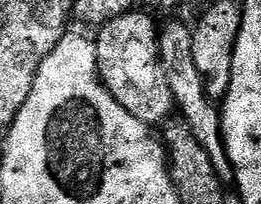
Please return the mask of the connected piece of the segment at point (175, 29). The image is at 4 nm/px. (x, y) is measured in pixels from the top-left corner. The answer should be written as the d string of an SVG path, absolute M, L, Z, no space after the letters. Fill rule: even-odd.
M177 21L166 25L159 34L159 60L162 63L162 72L165 73L166 84L173 93L175 107L180 118L184 119L193 137L197 137L201 149L209 155L209 161L213 163L213 169L224 181L234 180L235 170L231 168L231 162L227 156L227 146L223 144L222 114L218 106L208 97L204 89L204 81L193 62L192 30Z

